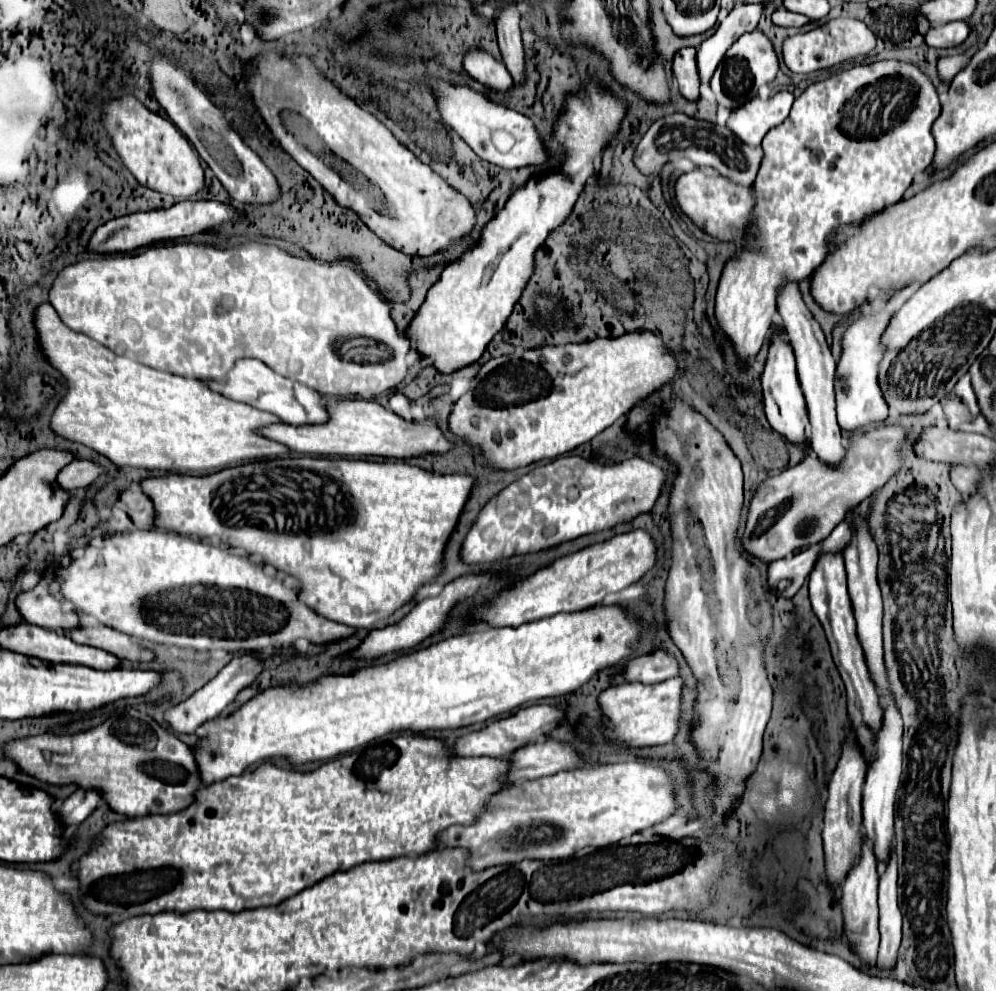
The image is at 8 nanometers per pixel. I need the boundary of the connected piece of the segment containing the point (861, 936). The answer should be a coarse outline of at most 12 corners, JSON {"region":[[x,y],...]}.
{"region":[[862,847],[842,881],[844,931],[868,963],[878,955],[878,859]]}

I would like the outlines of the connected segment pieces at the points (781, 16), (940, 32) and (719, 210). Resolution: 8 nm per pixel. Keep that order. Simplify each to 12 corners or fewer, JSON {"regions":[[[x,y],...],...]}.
{"regions":[[[778,7],[772,21],[780,27],[802,27],[810,23],[806,15],[796,15]],[[966,21],[932,27],[926,43],[958,47],[972,29]],[[694,169],[676,181],[680,209],[712,237],[744,239],[750,187]]]}

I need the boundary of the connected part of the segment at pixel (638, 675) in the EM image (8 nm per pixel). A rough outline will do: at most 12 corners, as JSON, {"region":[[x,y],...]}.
{"region":[[666,649],[630,659],[622,671],[628,681],[660,683],[680,673]]}

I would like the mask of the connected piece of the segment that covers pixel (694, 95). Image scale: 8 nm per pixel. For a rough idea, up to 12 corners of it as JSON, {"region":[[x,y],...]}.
{"region":[[696,49],[676,51],[672,71],[680,93],[696,101]]}

